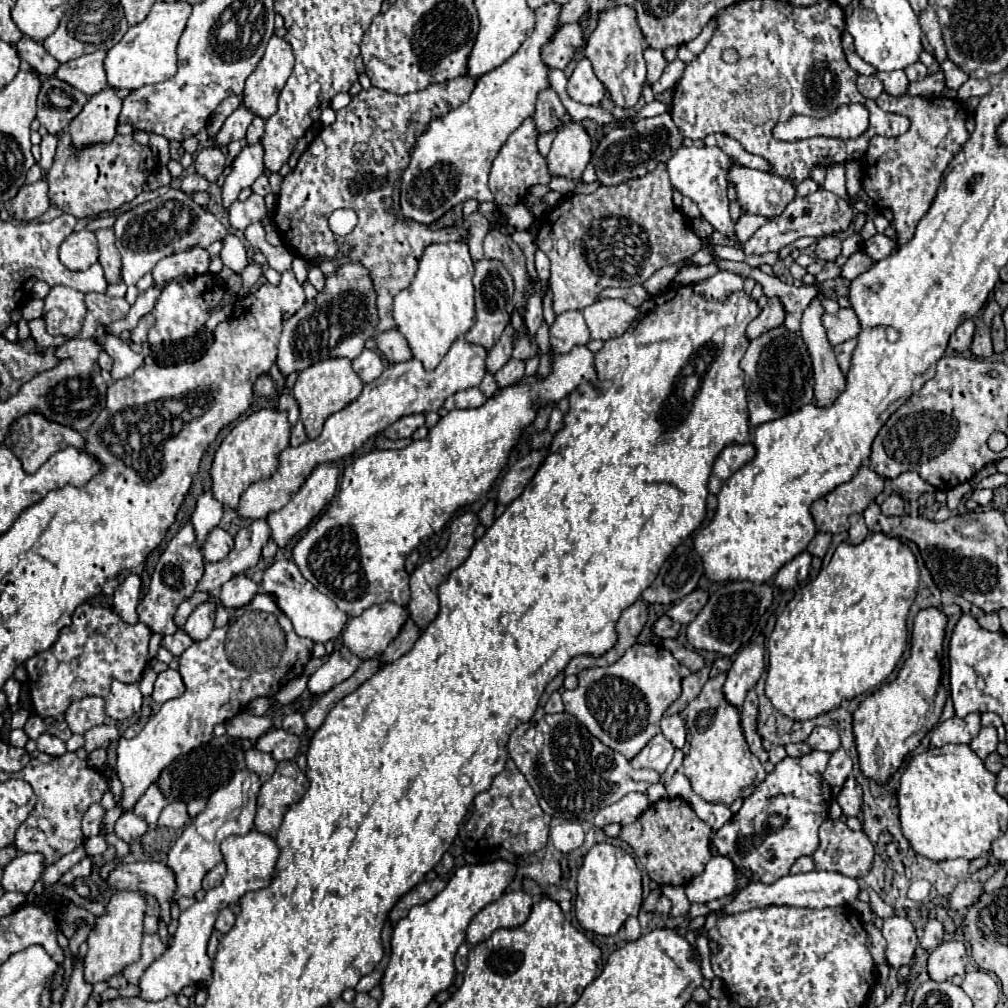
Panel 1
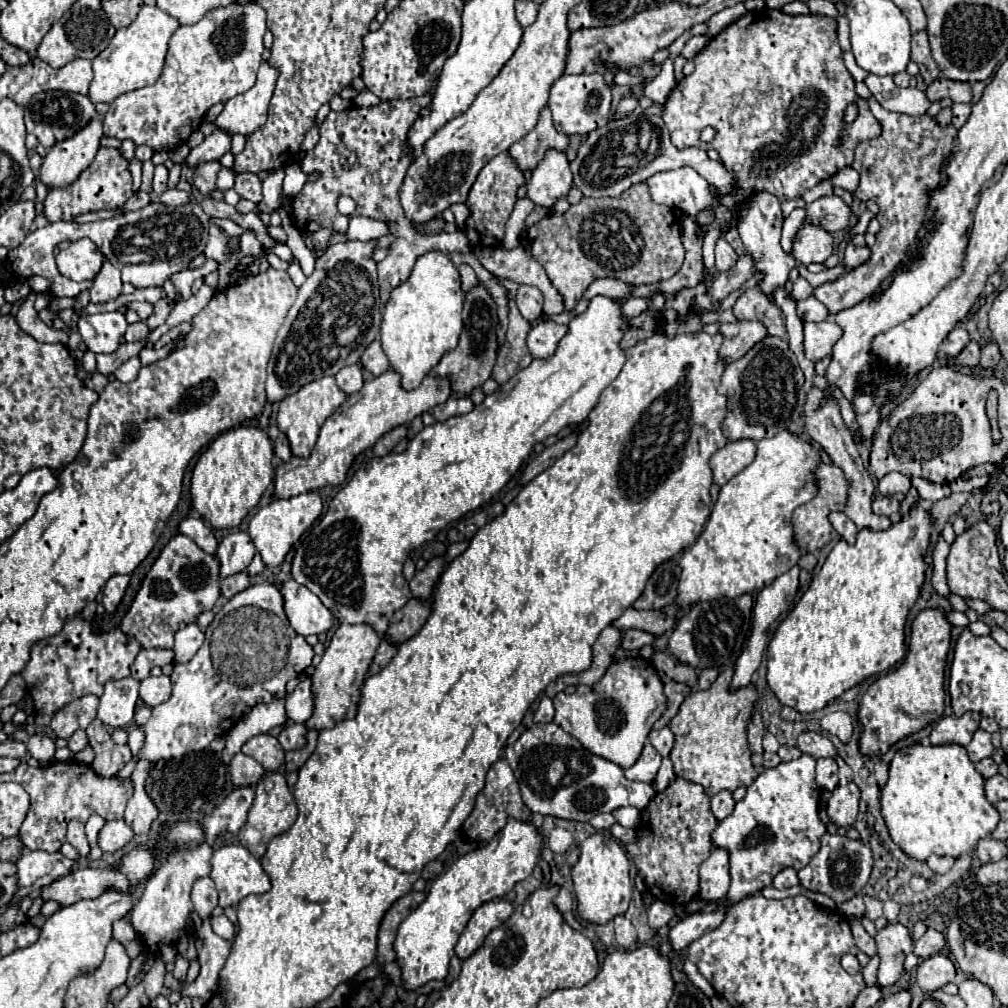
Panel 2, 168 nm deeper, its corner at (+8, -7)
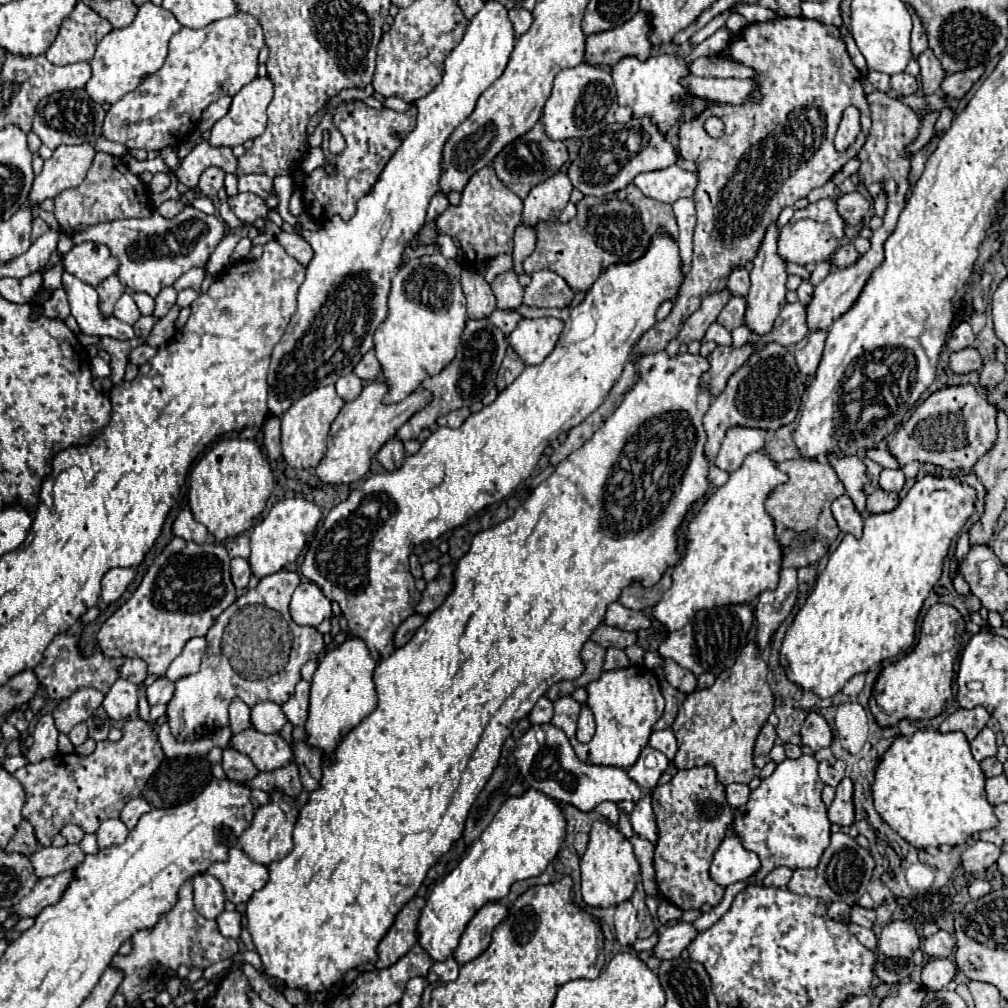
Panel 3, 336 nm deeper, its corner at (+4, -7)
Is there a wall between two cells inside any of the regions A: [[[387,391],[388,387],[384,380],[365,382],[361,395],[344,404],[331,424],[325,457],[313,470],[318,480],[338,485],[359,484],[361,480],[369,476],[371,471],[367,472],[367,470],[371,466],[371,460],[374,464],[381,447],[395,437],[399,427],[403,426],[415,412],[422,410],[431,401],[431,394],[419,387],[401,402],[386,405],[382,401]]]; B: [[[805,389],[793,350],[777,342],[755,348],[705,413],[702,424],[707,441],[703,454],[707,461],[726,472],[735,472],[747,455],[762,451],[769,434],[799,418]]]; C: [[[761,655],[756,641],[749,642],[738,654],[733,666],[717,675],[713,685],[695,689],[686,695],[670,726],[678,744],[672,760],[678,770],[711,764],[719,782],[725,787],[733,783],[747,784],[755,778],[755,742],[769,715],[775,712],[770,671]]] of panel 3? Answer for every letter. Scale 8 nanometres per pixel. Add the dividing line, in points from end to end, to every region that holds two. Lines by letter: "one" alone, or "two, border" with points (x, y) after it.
A: one
B: two, border (769, 433), (762, 427), (733, 425), (724, 434), (714, 462)
C: one

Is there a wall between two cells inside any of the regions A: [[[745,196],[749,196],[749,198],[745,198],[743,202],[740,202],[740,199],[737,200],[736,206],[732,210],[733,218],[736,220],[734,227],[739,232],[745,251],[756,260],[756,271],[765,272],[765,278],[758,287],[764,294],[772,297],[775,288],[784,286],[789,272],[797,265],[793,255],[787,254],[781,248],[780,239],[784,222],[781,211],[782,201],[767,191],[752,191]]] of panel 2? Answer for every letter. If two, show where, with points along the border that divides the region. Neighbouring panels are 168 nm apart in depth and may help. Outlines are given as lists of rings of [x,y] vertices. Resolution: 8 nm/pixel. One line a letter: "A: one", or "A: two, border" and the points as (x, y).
A: one

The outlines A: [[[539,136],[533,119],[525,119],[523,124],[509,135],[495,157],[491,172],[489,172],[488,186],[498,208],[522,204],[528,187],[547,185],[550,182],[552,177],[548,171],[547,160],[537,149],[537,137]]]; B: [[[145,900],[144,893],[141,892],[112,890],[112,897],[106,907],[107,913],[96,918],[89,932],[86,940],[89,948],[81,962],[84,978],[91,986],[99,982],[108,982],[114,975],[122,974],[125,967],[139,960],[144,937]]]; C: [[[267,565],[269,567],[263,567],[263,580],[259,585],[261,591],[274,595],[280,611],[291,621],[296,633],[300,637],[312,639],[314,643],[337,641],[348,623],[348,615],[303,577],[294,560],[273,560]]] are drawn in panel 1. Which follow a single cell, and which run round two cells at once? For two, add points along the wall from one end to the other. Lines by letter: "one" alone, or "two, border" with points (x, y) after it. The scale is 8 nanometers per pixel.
A: one
B: one
C: one

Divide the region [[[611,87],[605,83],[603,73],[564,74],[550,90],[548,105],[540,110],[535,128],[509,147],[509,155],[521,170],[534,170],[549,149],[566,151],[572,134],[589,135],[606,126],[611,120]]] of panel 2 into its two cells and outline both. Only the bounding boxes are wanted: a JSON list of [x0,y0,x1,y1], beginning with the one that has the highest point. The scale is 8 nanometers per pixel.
[[548,73,611,137],[509,105,569,170]]

